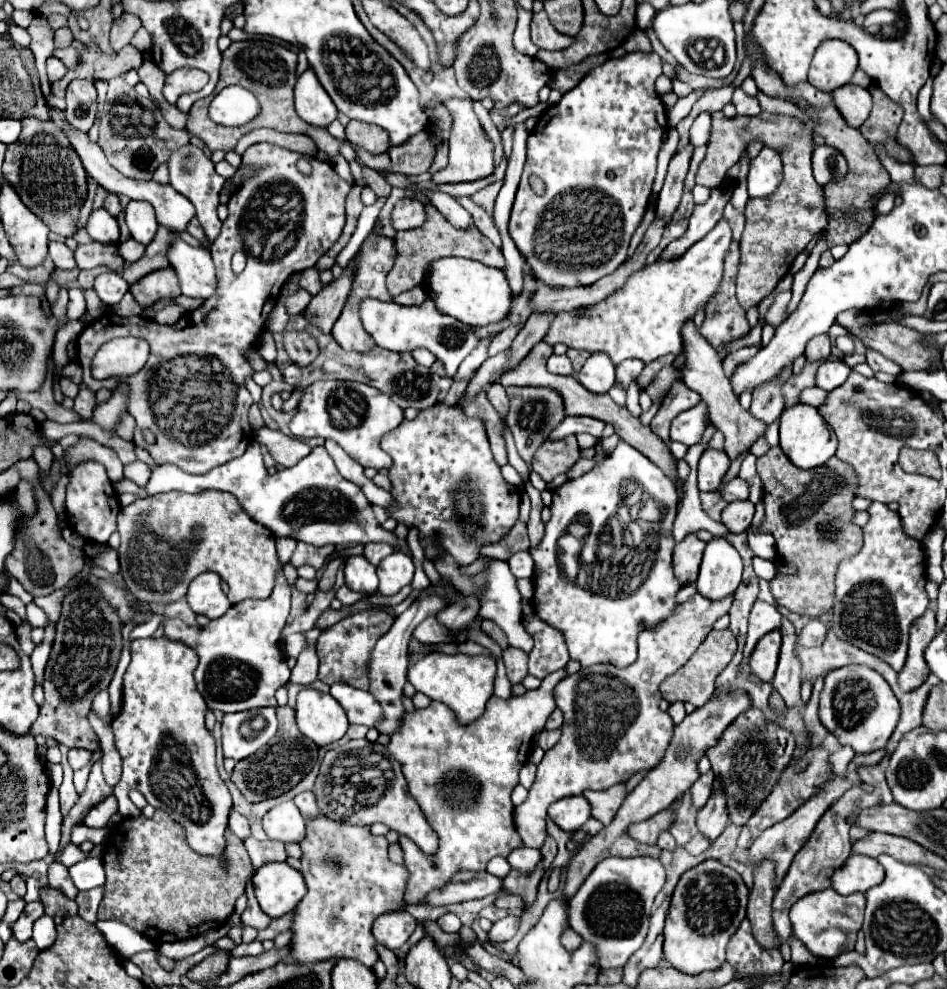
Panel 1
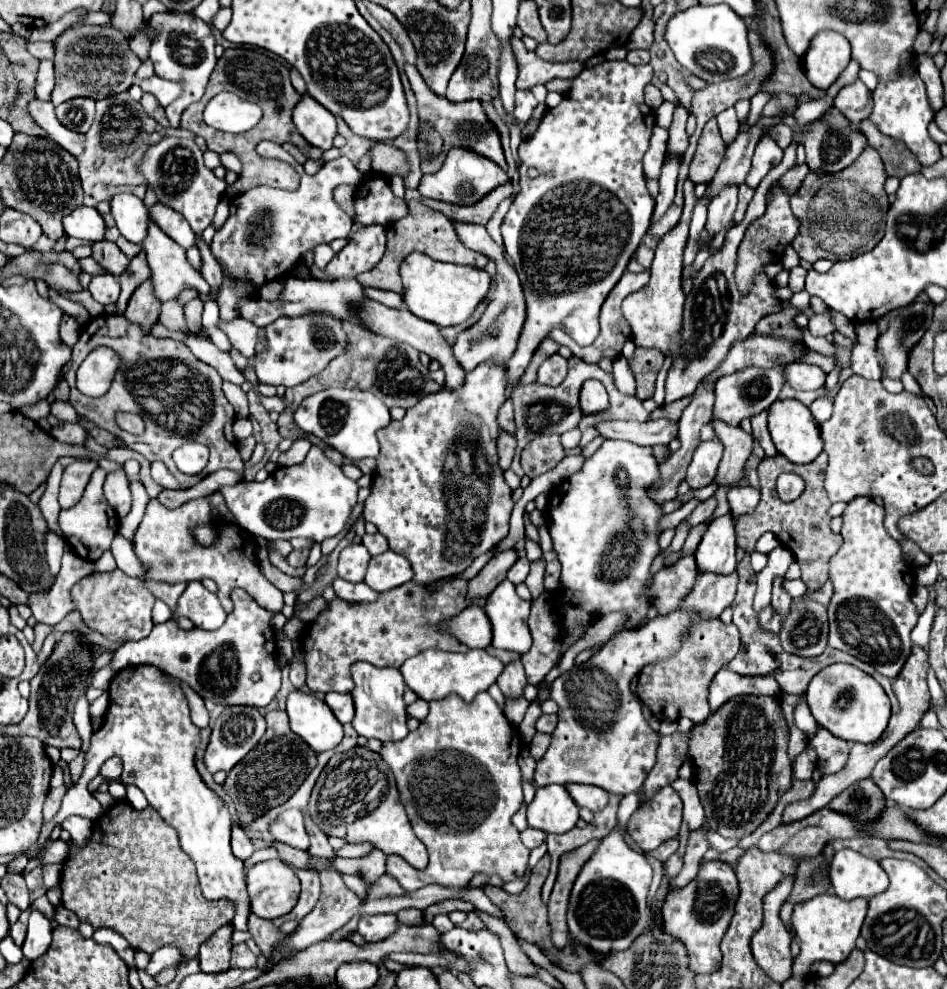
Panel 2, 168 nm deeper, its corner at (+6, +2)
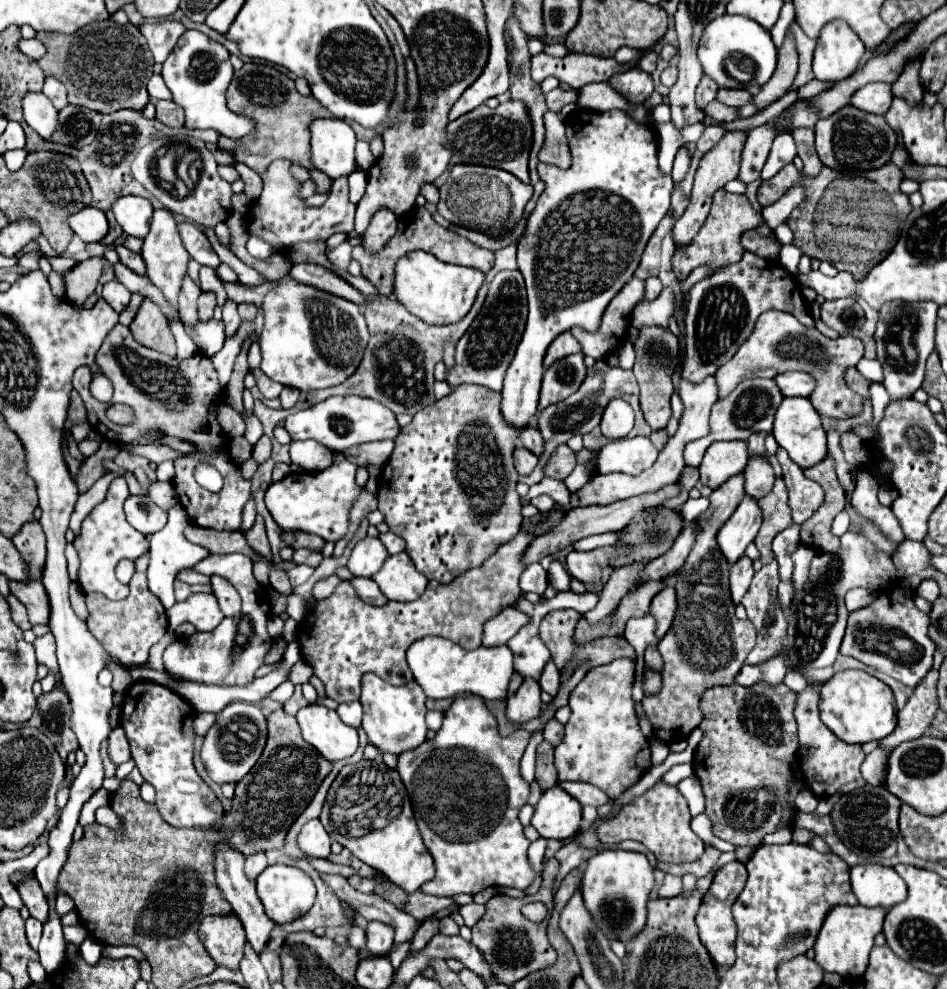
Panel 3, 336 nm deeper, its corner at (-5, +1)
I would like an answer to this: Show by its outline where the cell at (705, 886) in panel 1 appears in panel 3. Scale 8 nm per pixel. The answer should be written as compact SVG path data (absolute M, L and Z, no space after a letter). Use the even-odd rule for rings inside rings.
M729 862L723 868L719 868L715 872L713 884L709 888L709 892L705 894L705 898L701 900L701 908L697 914L697 926L699 926L699 936L703 946L709 950L713 962L721 968L731 968L735 962L735 938L737 938L737 926L733 922L733 914L731 914L731 904L737 900L737 896L741 894L743 886L747 880L747 870L745 864L741 862Z

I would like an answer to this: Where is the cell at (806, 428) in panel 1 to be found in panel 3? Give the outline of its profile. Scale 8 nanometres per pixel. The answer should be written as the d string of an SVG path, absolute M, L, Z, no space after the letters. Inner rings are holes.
M785 398L775 414L773 424L773 436L781 448L787 450L791 460L799 464L803 470L809 466L815 466L827 456L827 438L825 430L821 426L821 416L815 412L809 398Z

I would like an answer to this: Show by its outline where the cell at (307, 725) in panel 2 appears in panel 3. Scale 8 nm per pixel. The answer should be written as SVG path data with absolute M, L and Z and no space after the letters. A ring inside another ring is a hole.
M323 704L305 706L297 712L297 722L307 744L311 744L325 760L337 762L349 758L357 750L357 730L343 724L339 714Z

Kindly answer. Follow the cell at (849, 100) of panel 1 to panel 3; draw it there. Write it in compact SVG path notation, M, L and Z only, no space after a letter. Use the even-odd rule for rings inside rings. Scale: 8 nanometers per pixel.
M871 82L851 96L851 104L855 108L871 114L885 114L891 106L891 100L893 100L891 84L883 82Z

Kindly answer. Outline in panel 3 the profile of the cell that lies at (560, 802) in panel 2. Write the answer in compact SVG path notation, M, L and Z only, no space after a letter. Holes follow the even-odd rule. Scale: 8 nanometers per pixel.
M549 788L541 800L535 804L535 814L531 826L541 834L541 838L565 840L575 836L581 824L581 804L567 792Z

